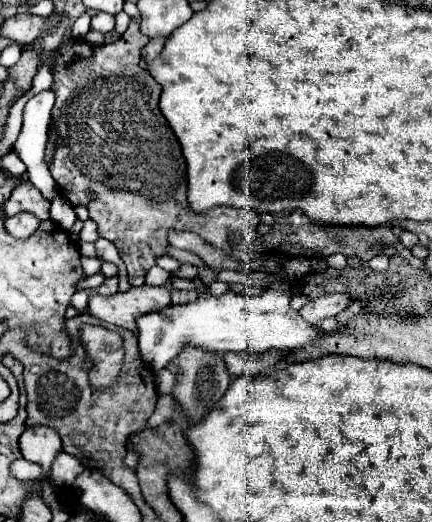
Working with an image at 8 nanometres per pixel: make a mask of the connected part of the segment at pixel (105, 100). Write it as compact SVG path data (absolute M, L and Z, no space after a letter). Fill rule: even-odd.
M132 20L124 36L112 44L92 46L76 38L62 42L60 50L48 64L54 78L50 90L56 94L50 122L50 130L56 132L56 152L50 164L50 174L56 180L60 194L66 196L72 206L86 206L90 210L90 218L98 224L98 234L118 248L128 270L128 282L132 286L142 286L146 272L156 264L156 256L166 254L166 232L170 228L192 230L208 244L234 254L238 260L252 260L266 252L262 242L256 240L256 229L260 222L256 210L224 206L210 208L208 212L200 214L190 210L186 202L186 160L182 156L180 142L172 134L172 128L158 106L162 88L146 70L138 66L140 50L146 44L148 38L140 32L140 20ZM230 232L239 234L241 241L228 244Z

